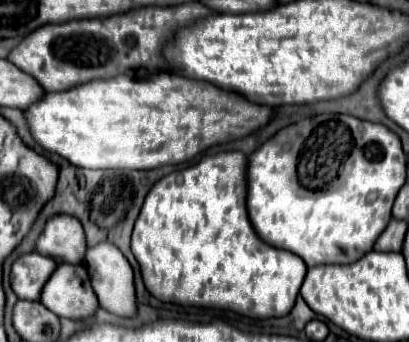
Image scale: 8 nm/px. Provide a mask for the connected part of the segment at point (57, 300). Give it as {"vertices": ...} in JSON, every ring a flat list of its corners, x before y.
{"vertices":[[60,263,42,291,42,305,64,319,80,321,98,311,98,297,84,265]]}

